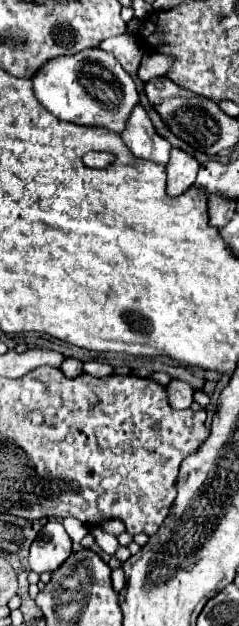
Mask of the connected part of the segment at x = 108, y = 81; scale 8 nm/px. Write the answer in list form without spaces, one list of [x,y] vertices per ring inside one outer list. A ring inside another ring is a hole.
[[[86,48],[72,56],[58,56],[48,60],[32,80],[38,102],[48,108],[56,118],[82,124],[82,126],[104,126],[114,132],[122,132],[124,122],[138,102],[136,84],[130,74],[100,48]]]

